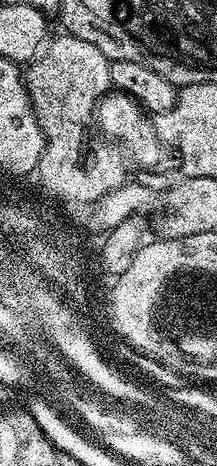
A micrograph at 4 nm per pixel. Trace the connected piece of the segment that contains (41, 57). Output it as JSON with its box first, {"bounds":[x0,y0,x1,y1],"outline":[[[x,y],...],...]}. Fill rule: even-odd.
{"bounds":[23,33,126,201],"outline":[[[61,33],[58,39],[50,38],[44,44],[43,50],[32,63],[28,64],[23,78],[25,86],[29,88],[29,99],[33,103],[33,112],[37,115],[39,125],[45,134],[45,148],[37,166],[36,178],[41,178],[41,183],[53,195],[70,195],[71,198],[96,201],[105,196],[108,191],[114,191],[123,186],[126,178],[126,164],[119,158],[119,152],[112,145],[104,145],[93,155],[93,179],[85,172],[85,147],[81,144],[81,135],[91,131],[91,124],[95,119],[95,104],[110,90],[109,65],[111,60],[91,41],[83,41],[77,35]]]}

